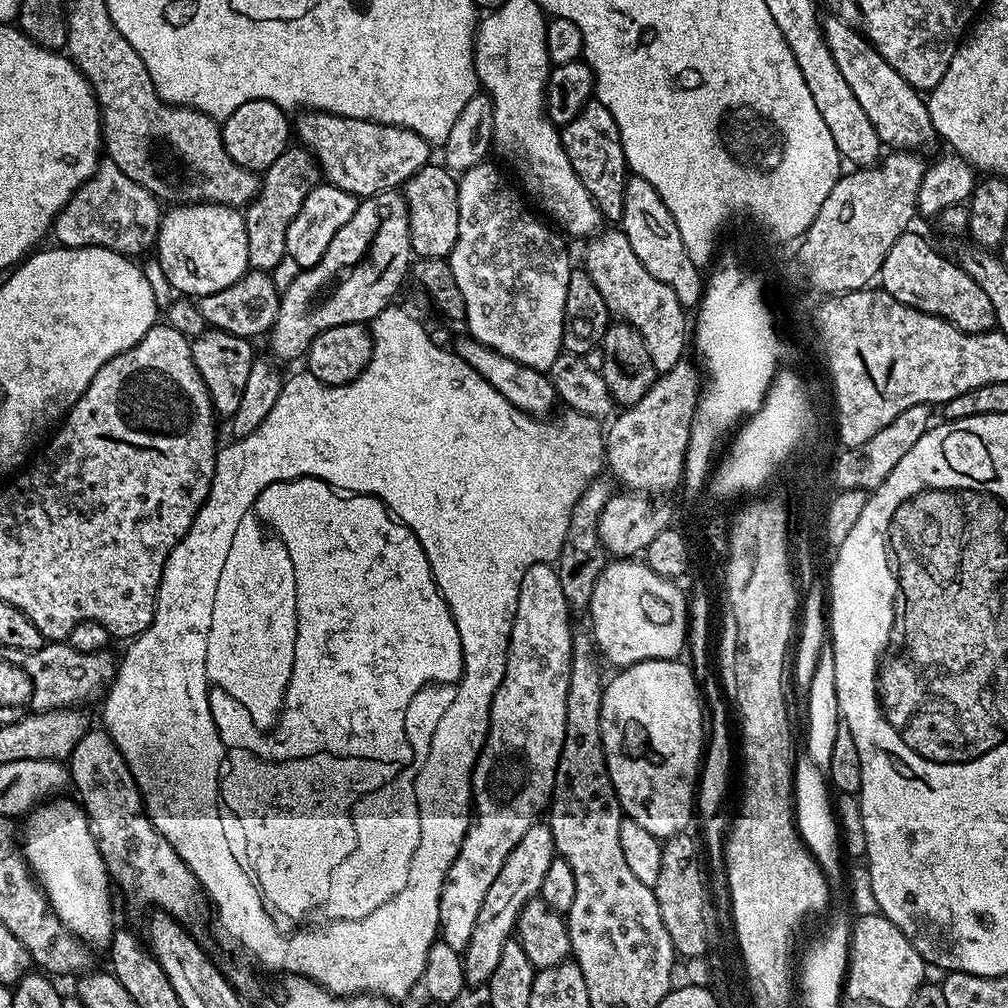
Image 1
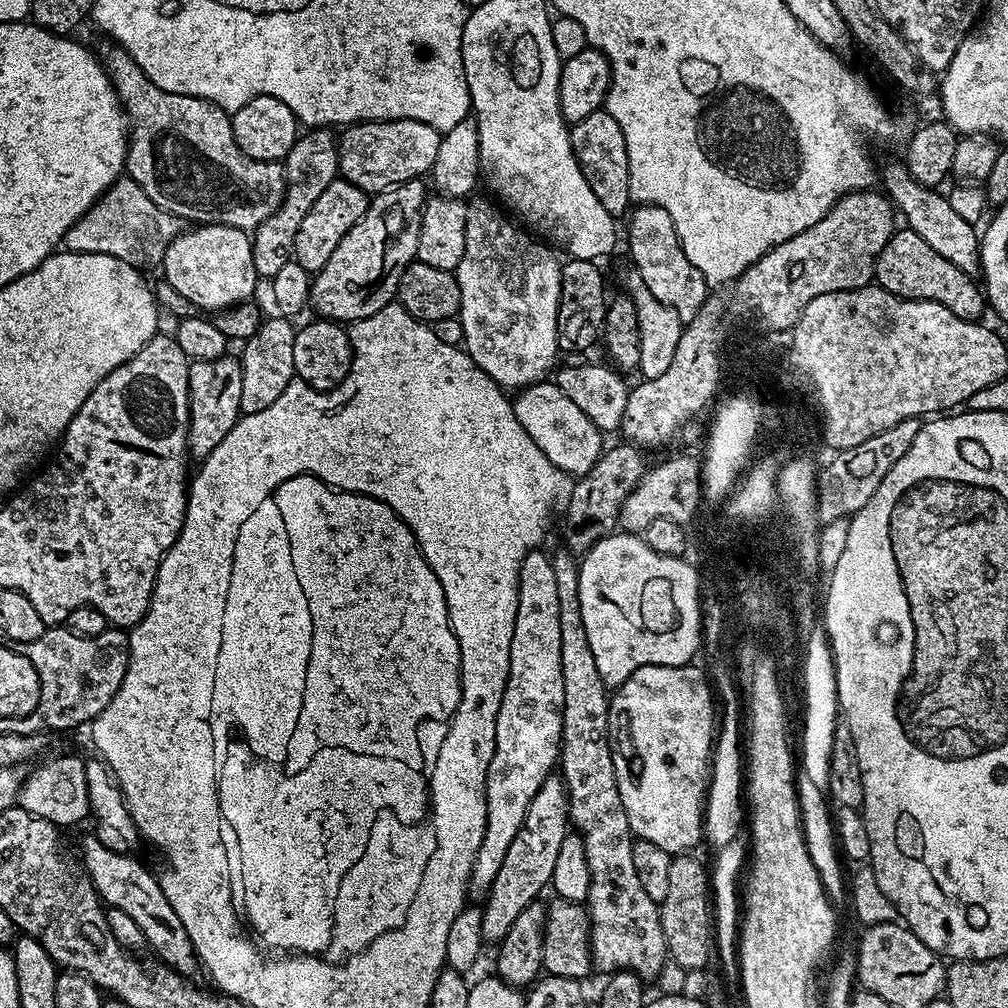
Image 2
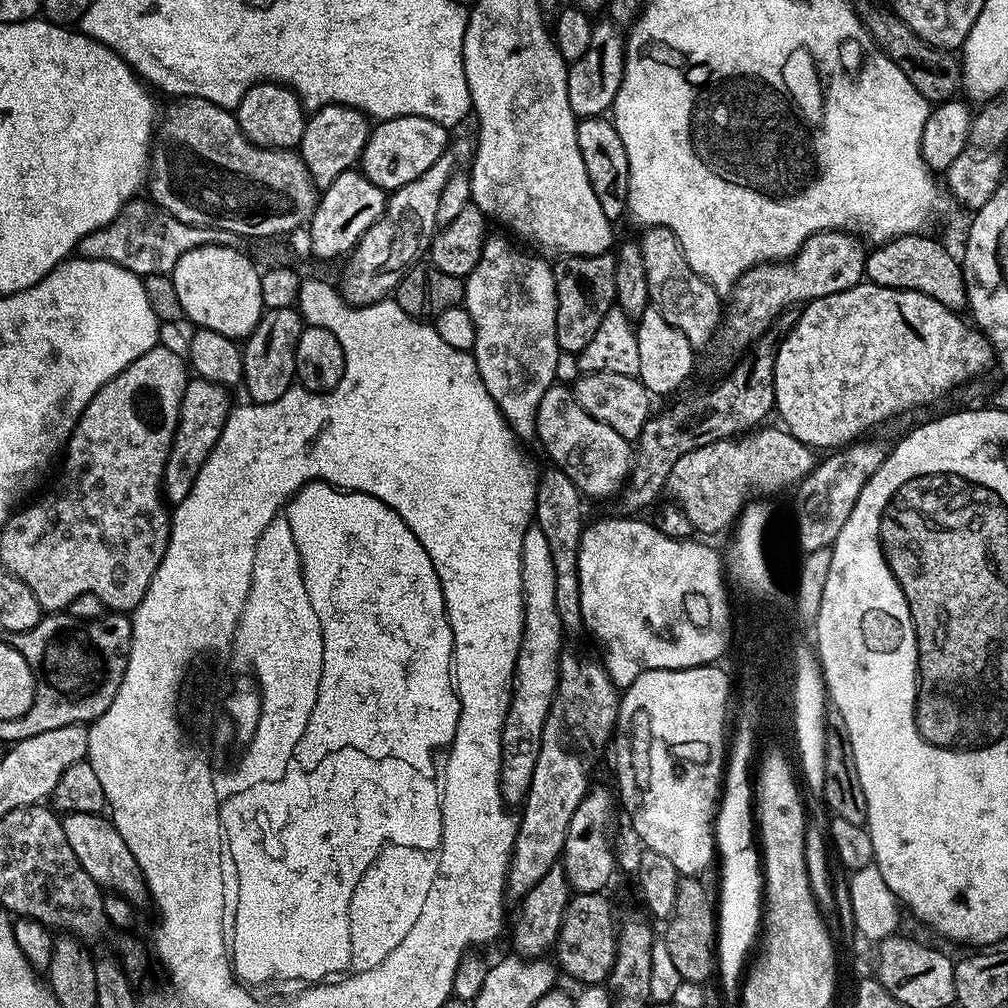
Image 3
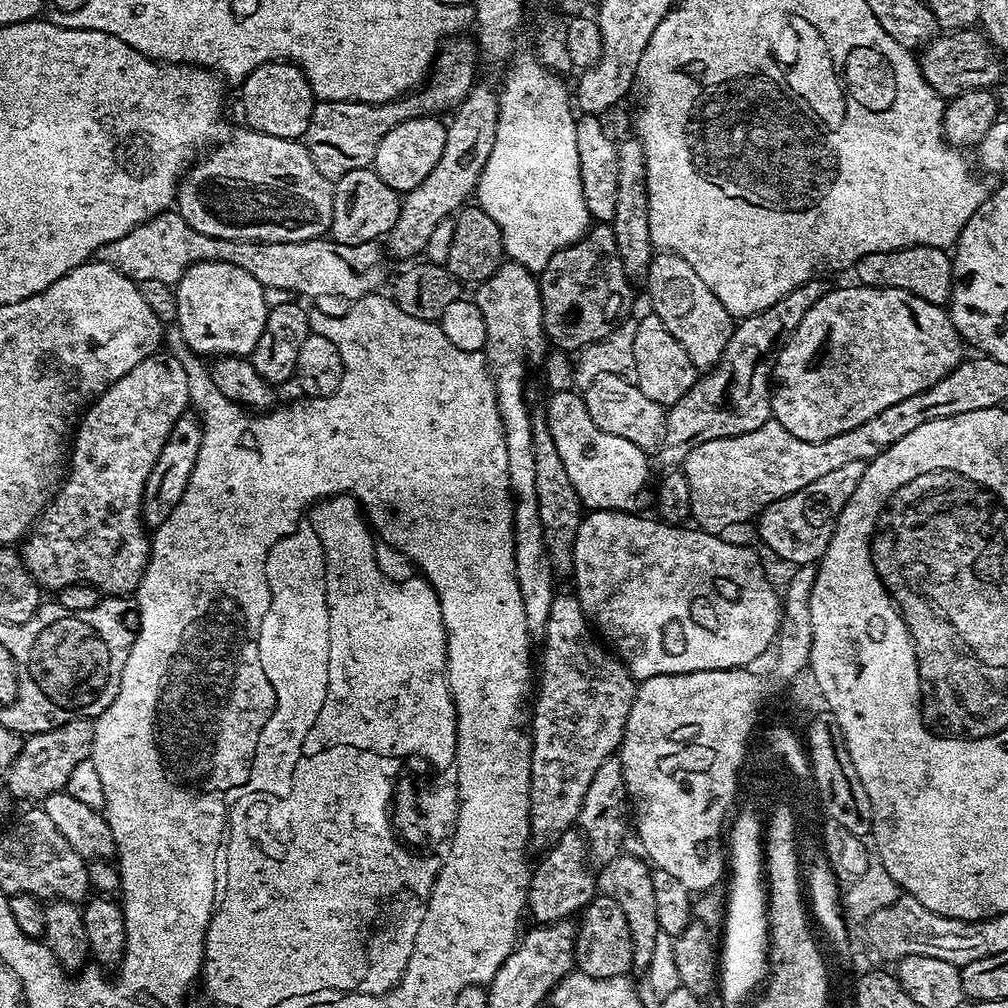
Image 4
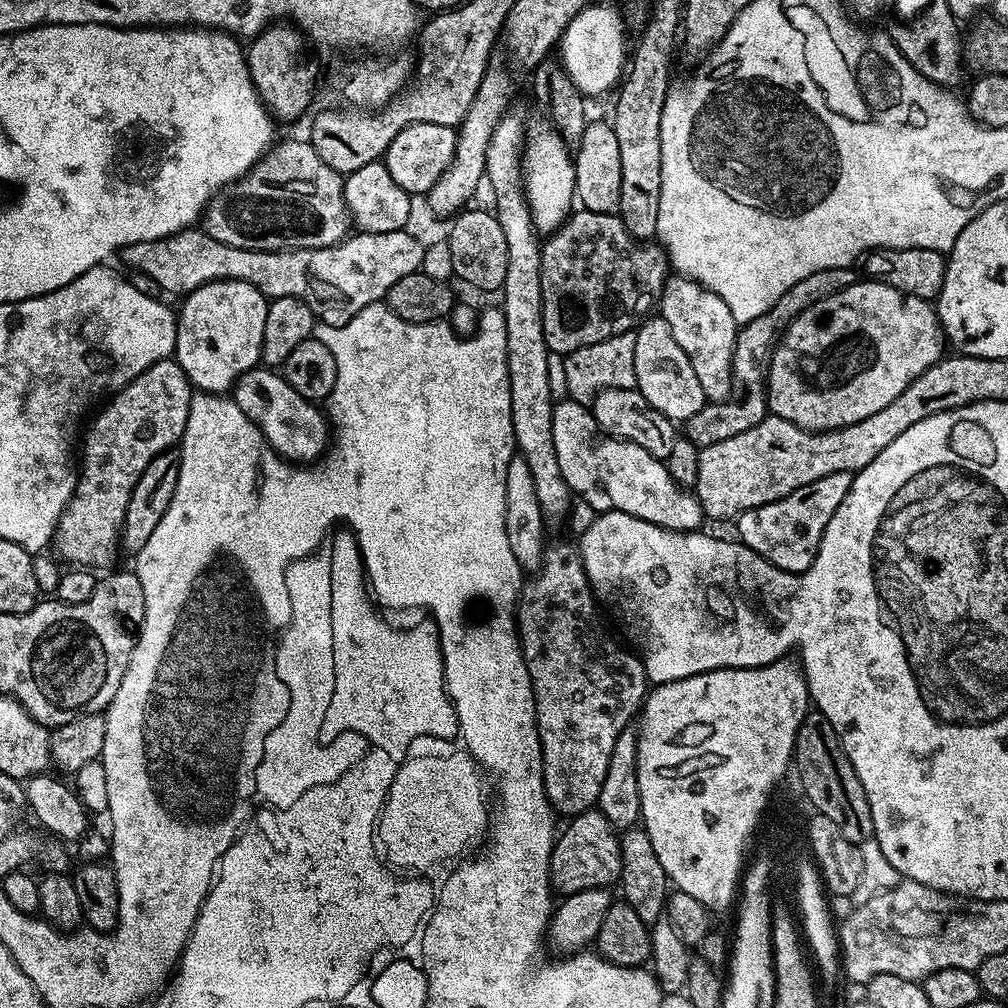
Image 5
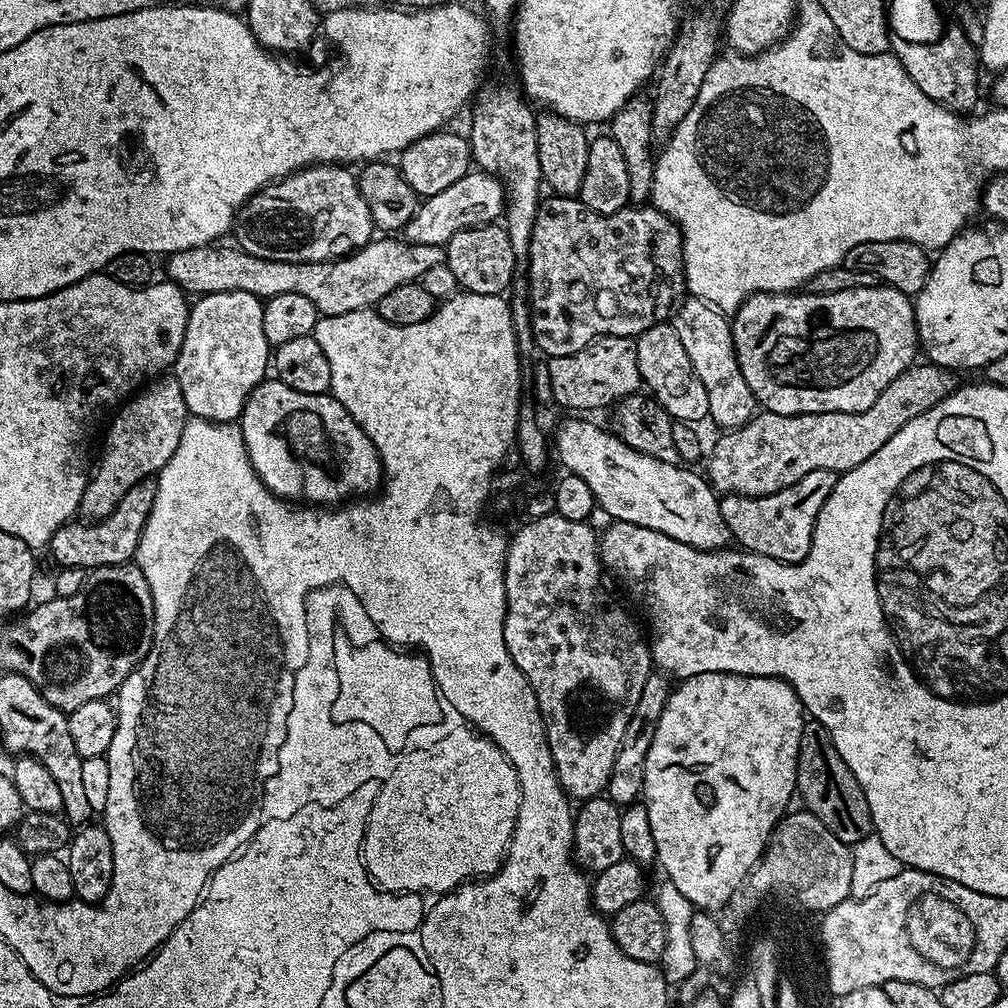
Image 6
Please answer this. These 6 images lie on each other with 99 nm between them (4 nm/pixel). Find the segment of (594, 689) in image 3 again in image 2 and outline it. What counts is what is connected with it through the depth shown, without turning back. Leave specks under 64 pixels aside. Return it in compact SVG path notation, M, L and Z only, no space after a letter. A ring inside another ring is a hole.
M553 774L542 782L538 794L534 794L526 818L518 834L514 834L514 842L510 842L510 850L506 850L506 858L502 858L502 866L487 890L488 901L482 904L482 938L489 945L499 945L500 940L506 938L511 924L518 919L518 914L541 895L544 887L547 889L551 885L558 849L569 834L568 791L563 779Z

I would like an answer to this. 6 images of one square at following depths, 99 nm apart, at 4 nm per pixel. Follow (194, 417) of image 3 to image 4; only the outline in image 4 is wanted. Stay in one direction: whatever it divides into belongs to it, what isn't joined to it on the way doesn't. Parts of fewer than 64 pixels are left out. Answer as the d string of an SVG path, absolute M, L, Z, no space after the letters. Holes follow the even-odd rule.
M186 410L174 422L170 434L166 438L166 446L162 446L162 454L158 454L158 462L154 462L154 470L150 470L150 478L146 478L146 486L140 503L140 518L149 529L155 530L170 518L174 506L182 502L182 494L186 494L186 486L190 482L190 474L194 474L194 462L198 462L198 450L202 450L202 430L199 415L195 411Z

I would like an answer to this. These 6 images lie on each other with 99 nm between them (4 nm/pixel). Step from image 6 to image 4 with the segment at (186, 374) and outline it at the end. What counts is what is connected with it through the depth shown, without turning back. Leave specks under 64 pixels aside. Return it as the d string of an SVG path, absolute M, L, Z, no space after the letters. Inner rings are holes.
M198 262L182 274L174 291L178 302L176 324L189 353L201 358L251 357L258 338L262 338L262 326L266 326L270 307L258 278L230 262Z

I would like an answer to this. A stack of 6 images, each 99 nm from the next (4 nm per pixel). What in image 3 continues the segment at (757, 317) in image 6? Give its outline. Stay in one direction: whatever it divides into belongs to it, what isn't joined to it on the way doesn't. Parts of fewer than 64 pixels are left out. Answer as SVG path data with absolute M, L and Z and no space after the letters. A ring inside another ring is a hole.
M861 282L855 284L853 288L842 290L838 294L823 296L817 300L810 300L803 305L802 311L797 315L796 324L785 335L782 346L778 350L778 358L774 362L774 394L776 395L775 411L780 412L783 427L798 442L807 444L813 450L828 448L824 450L840 450L853 443L857 438L863 437L867 428L872 428L875 424L880 424L883 420L888 420L891 416L896 416L899 412L906 412L910 408L916 408L919 404L932 404L935 400L943 398L947 392L952 392L955 388L963 386L967 380L972 380L975 376L980 376L991 364L994 364L994 349L992 343L986 339L983 332L977 330L963 315L957 314L953 309L942 306L942 302L934 302L921 292L911 292L910 290L898 290L897 288L887 288L877 284Z

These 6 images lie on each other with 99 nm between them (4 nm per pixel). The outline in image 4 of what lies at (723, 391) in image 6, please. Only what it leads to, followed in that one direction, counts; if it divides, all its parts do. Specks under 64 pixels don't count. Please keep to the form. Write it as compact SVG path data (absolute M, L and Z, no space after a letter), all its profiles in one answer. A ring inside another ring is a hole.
M657 251L650 262L648 296L652 299L651 311L674 334L674 338L686 350L690 362L698 370L711 370L722 358L726 342L734 327L734 317L714 298L710 286L694 274L694 266L676 252Z

